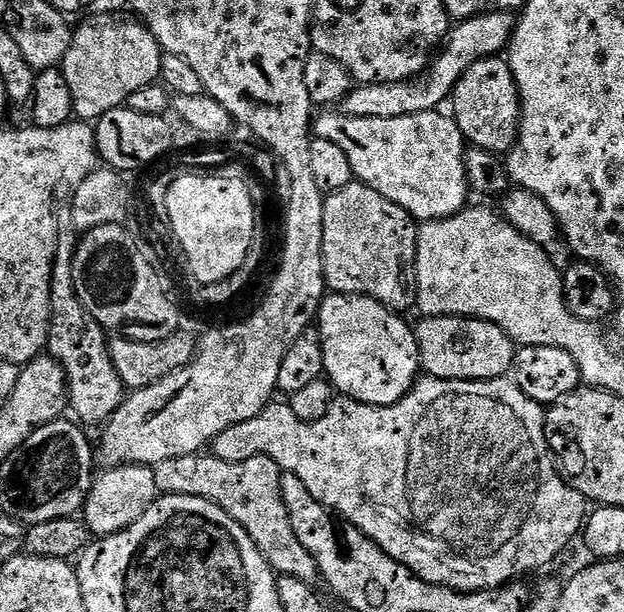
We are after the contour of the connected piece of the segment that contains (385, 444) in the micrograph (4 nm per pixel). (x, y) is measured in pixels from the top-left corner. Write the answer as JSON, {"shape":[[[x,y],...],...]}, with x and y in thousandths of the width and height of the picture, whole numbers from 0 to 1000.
{"shape":[[[817,631],[811,645],[707,645],[702,652],[688,652],[679,658],[667,652],[667,644],[657,642],[649,654],[631,665],[590,665],[571,658],[567,652],[551,649],[535,650],[532,665],[522,685],[506,701],[489,696],[476,685],[465,668],[433,663],[401,688],[386,691],[381,698],[370,698],[359,704],[345,725],[346,748],[357,757],[393,757],[397,750],[431,750],[449,758],[450,742],[458,743],[455,761],[462,775],[471,776],[489,794],[495,812],[514,824],[522,835],[532,838],[542,850],[551,851],[564,866],[577,868],[585,879],[609,894],[625,912],[646,917],[668,944],[679,953],[699,956],[707,962],[718,962],[734,969],[790,969],[804,956],[821,954],[833,940],[848,940],[853,933],[867,933],[880,926],[905,900],[905,892],[918,879],[933,873],[941,853],[941,817],[928,804],[918,801],[896,775],[894,758],[880,735],[880,716],[873,711],[875,667],[865,658],[851,655],[829,631]]]}

